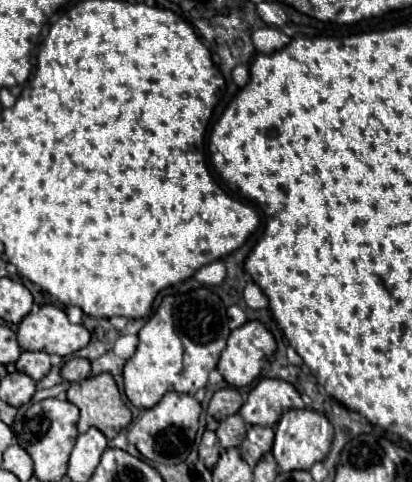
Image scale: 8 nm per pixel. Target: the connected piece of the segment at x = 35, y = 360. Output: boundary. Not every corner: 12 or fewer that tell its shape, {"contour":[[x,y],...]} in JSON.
{"contour":[[22,351],[16,369],[40,381],[50,371],[50,355]]}

